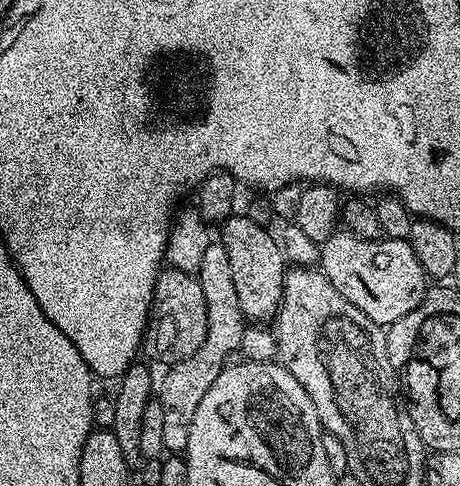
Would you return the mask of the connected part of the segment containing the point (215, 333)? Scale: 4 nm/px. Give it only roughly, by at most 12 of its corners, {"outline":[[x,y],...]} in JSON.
{"outline":[[224,244],[198,279],[201,345],[158,384],[168,454],[184,452],[206,390],[246,326]]}

